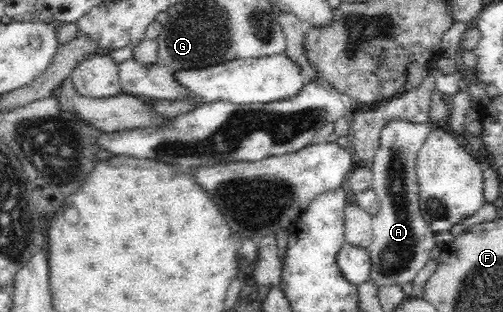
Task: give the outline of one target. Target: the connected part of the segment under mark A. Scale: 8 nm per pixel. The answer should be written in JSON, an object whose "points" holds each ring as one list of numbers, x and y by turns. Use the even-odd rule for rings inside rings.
{"points":[[392,120,380,132,380,148,370,167,373,177,371,189,379,198,379,209,373,216,373,238,367,247,372,262,372,274,369,274,368,280,373,281,376,288,412,282,420,269,431,260,432,250,439,245,435,232,421,215,415,165,418,152,434,128,431,122,413,124]]}

